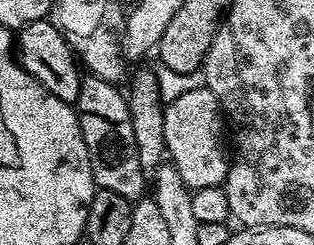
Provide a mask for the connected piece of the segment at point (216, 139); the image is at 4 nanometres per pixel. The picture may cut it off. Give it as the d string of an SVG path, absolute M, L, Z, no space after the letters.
M208 87L192 89L167 103L163 134L167 155L190 190L223 185L230 163L226 150L226 118L217 96Z

